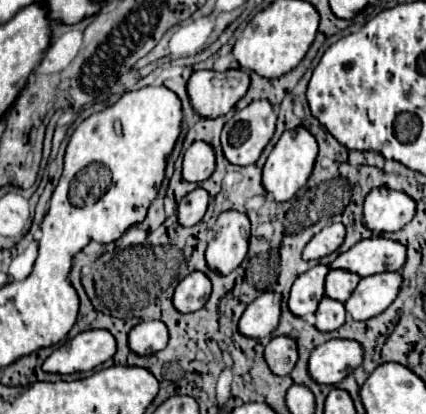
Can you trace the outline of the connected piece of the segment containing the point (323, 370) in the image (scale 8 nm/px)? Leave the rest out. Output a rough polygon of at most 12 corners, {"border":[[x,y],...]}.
{"border":[[329,340],[309,356],[309,376],[337,386],[363,360],[355,340]]}

